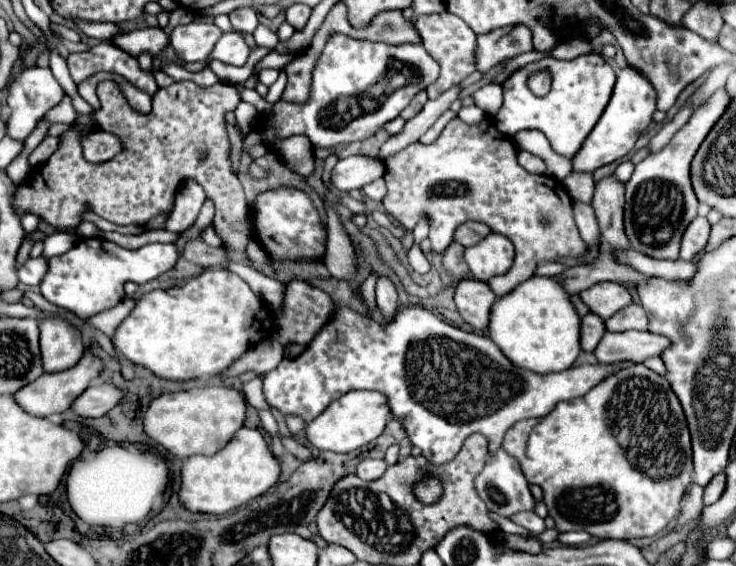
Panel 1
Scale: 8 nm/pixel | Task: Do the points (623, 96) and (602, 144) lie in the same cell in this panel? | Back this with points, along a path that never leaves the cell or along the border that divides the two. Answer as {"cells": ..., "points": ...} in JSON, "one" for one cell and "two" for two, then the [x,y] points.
{"cells":"one","points":[[609,138]]}

